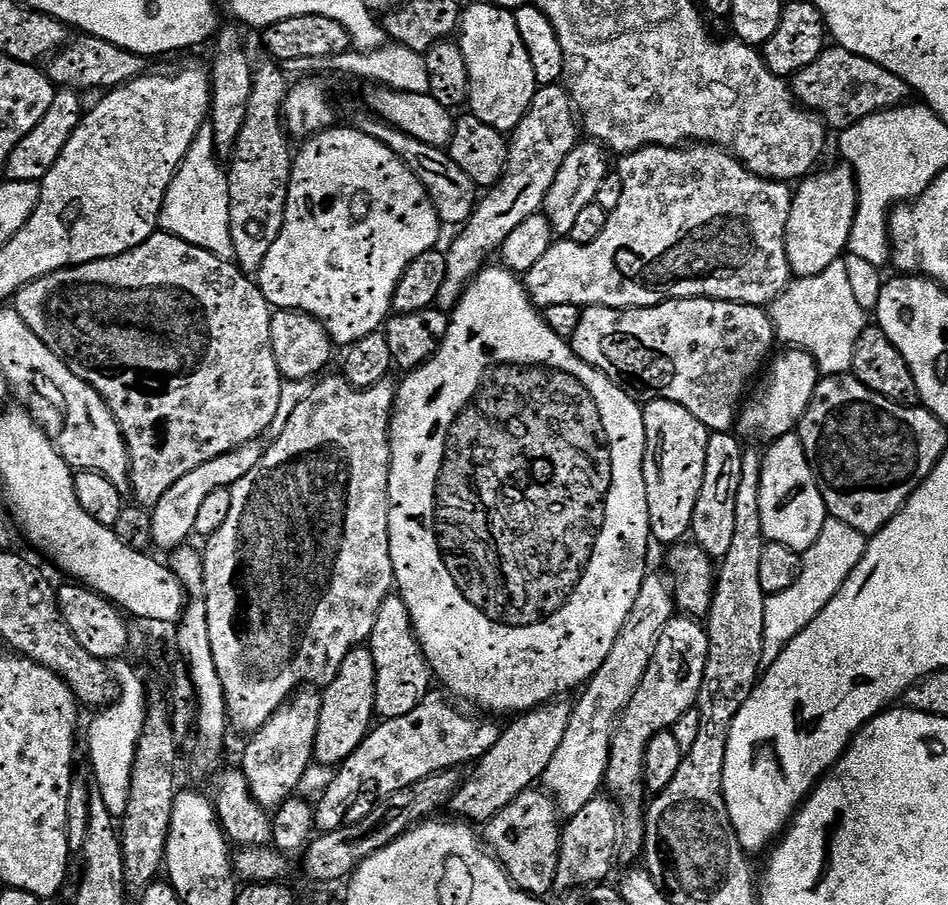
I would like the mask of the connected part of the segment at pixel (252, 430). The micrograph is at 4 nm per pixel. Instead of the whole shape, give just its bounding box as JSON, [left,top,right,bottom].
[14,230,282,510]

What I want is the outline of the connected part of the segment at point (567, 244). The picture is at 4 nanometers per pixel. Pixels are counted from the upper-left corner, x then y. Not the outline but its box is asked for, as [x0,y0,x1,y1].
[523,143,793,310]

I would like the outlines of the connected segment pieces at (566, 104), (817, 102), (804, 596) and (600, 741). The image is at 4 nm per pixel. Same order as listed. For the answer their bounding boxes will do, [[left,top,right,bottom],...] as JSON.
[[435,84,578,313],[790,46,910,130],[761,518,868,669],[542,574,678,817]]

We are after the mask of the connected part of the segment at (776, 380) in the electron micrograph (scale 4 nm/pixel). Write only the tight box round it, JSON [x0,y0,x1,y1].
[738,350,822,438]

